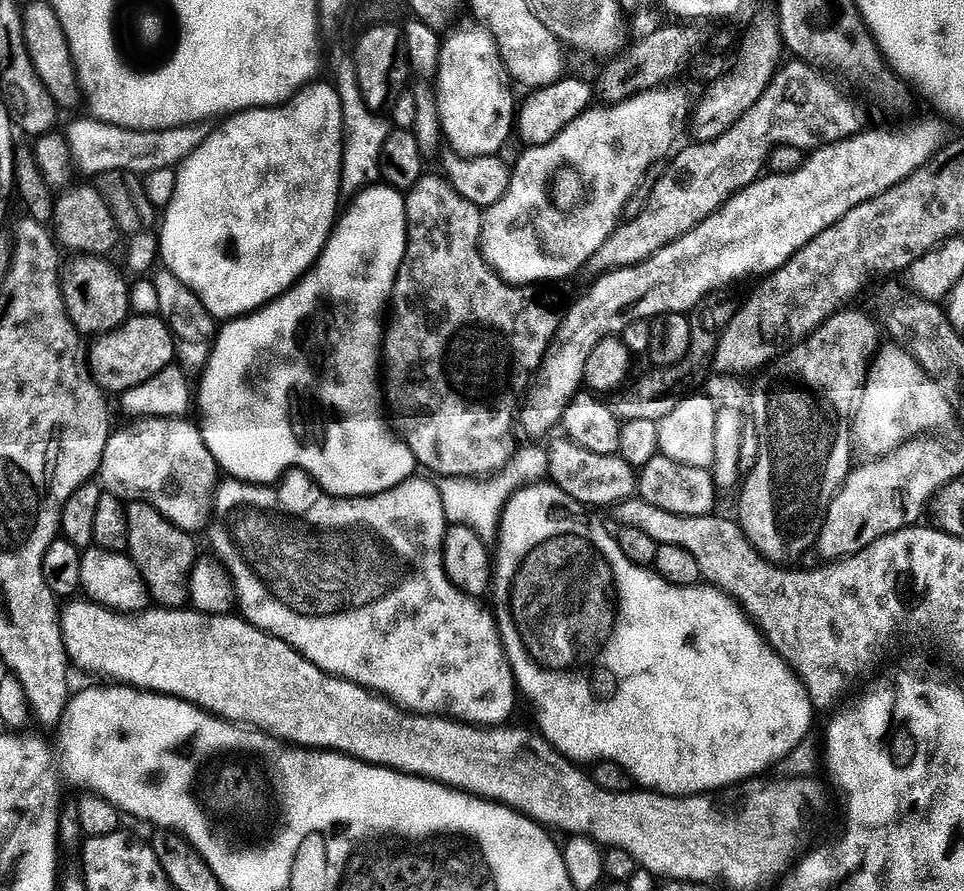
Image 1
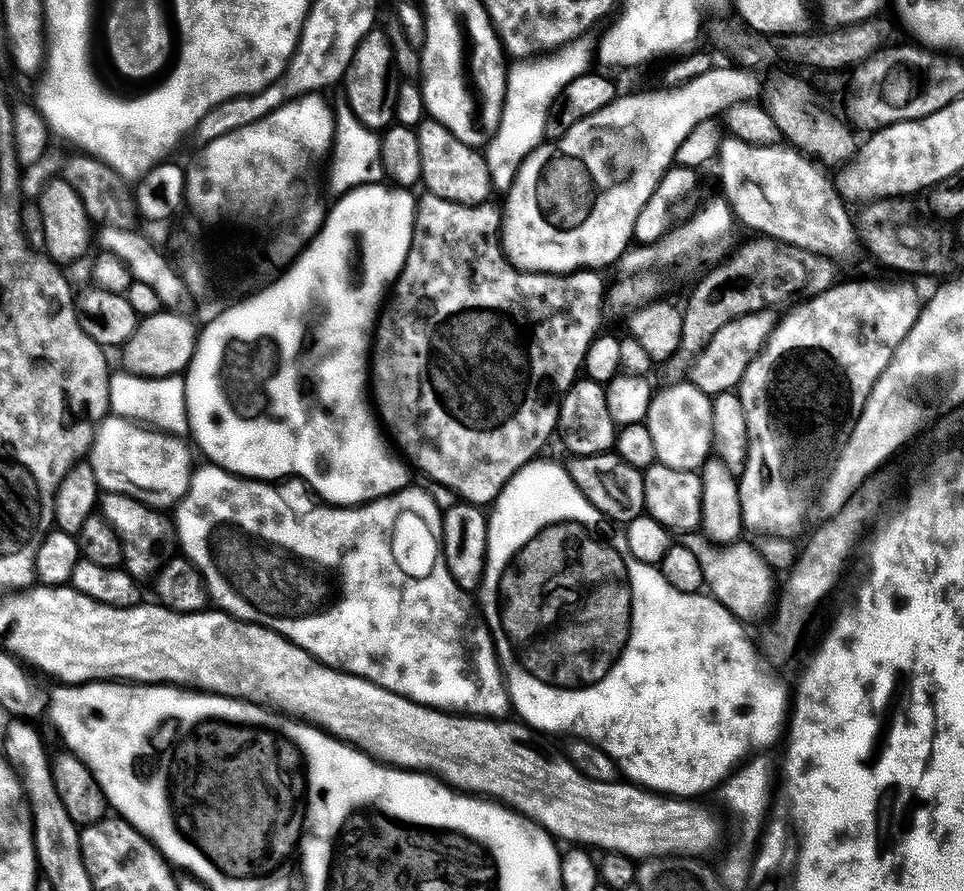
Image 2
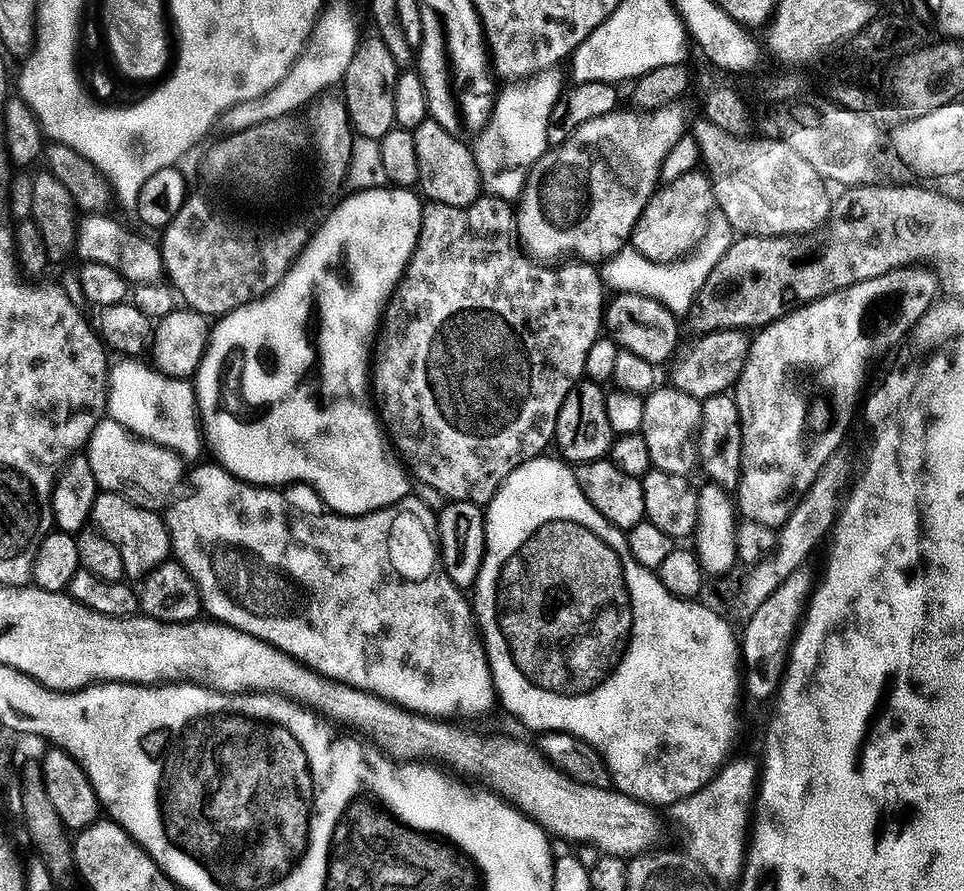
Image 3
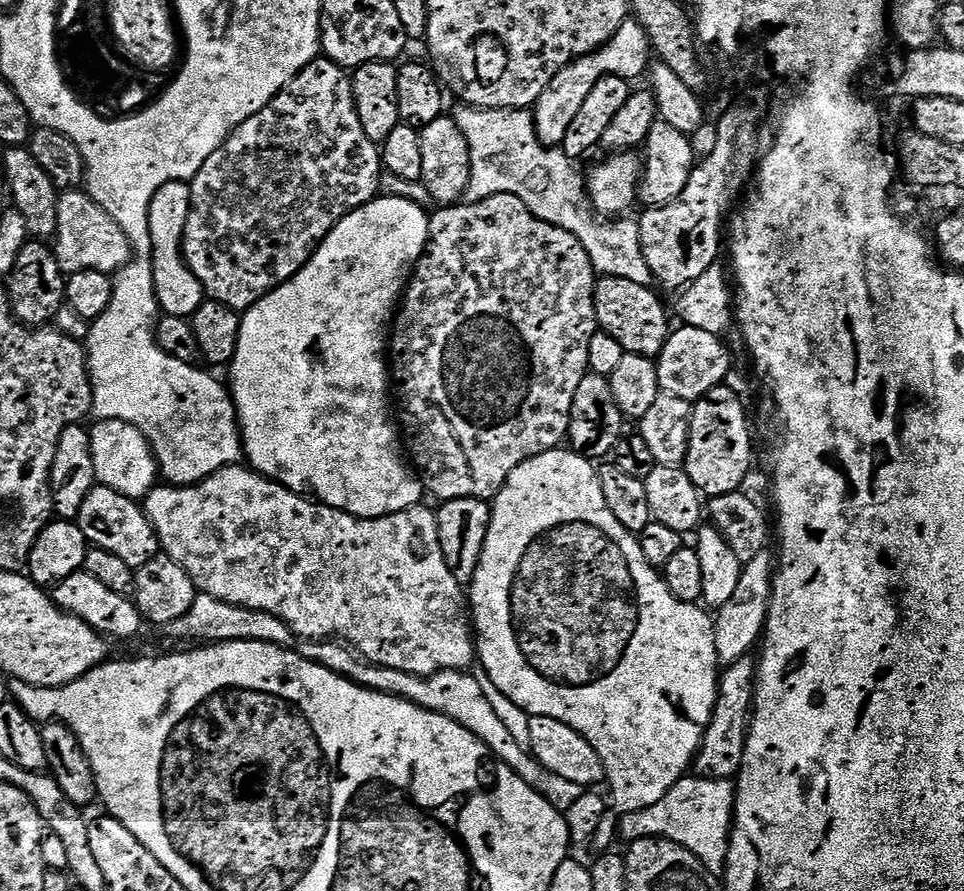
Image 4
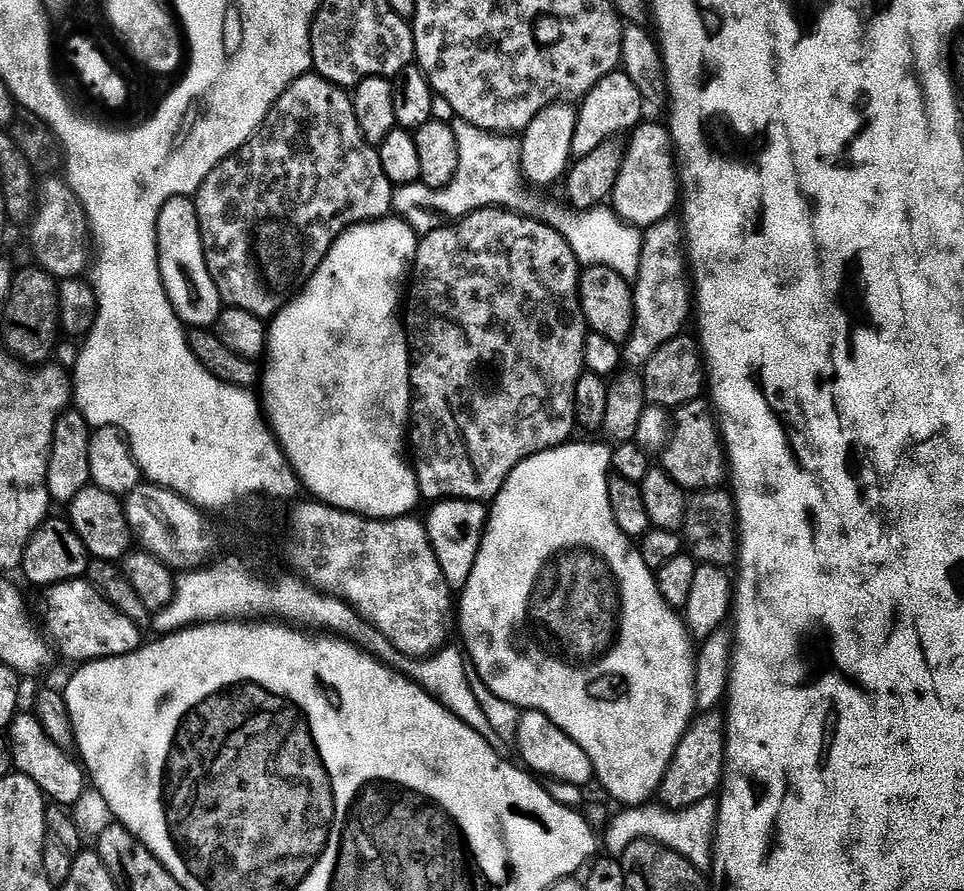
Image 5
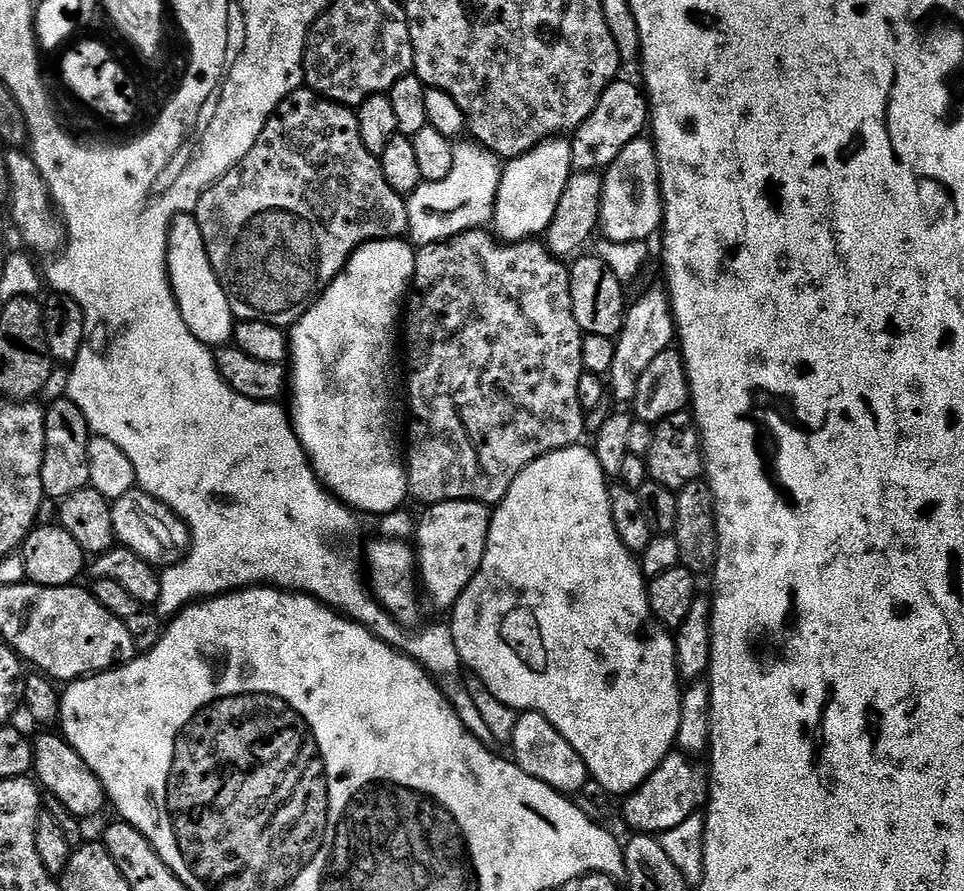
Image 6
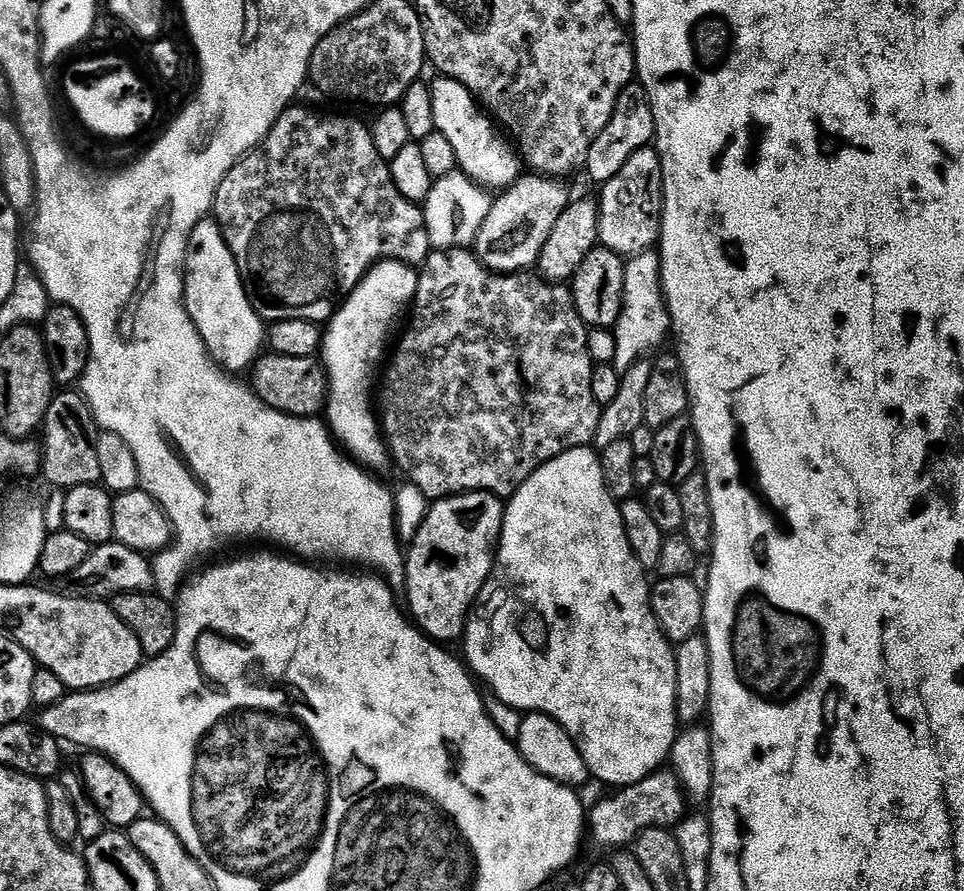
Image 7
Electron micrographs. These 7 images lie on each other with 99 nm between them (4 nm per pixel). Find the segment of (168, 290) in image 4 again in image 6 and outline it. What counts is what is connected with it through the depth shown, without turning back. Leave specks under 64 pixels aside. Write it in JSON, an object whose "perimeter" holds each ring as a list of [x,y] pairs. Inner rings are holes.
{"perimeter":[[[184,213],[172,220],[171,230],[168,231],[167,266],[172,292],[190,332],[210,348],[227,345],[233,339],[236,319],[230,310],[225,290],[218,282],[213,267],[210,266],[202,230],[199,229],[193,213]]]}

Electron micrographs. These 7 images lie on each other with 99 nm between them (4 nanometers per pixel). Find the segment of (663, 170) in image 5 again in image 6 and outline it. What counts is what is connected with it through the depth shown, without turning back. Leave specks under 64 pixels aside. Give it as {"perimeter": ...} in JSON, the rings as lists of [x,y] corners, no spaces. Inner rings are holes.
{"perimeter":[[[646,136],[630,142],[618,154],[603,175],[599,227],[609,242],[647,241],[663,225],[663,196],[660,188],[660,164],[655,143]]]}

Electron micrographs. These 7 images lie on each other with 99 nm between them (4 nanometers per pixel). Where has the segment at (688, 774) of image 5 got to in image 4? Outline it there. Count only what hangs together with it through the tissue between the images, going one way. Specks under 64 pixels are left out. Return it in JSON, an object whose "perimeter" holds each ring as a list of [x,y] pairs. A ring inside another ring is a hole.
{"perimeter":[[[748,658],[738,660],[727,665],[719,673],[716,705],[694,761],[694,772],[697,777],[706,780],[731,781],[740,771],[744,747],[748,741],[757,669],[757,665],[753,661],[751,664],[750,661],[751,659]]]}

